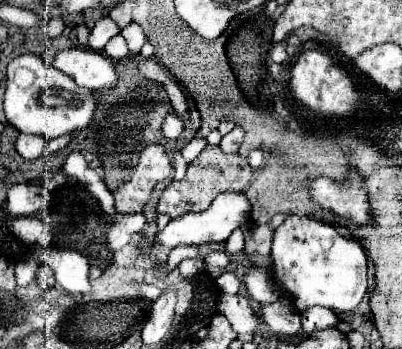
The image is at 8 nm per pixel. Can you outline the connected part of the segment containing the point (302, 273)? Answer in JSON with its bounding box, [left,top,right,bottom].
[271,214,367,314]

